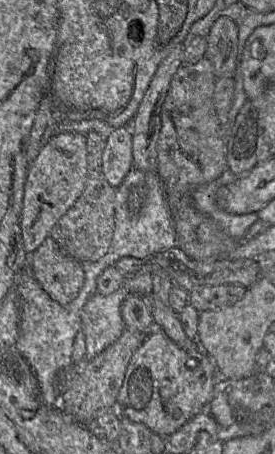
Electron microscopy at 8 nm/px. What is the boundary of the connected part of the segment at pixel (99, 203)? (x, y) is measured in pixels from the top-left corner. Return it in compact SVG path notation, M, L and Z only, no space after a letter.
M91 131L86 135L87 180L85 187L49 234L62 251L80 263L95 262L102 258L107 253L114 234L116 189L108 183L103 173L102 155L105 144L105 139L97 132Z

